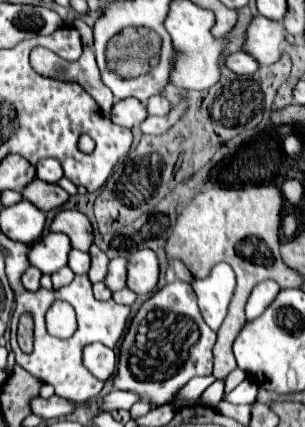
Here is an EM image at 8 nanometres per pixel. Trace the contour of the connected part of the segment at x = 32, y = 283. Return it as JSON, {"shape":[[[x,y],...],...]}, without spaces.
{"shape":[[[28,267],[22,275],[22,285],[28,289],[28,291],[38,291],[40,289],[40,277],[42,273],[36,271],[34,267]]]}

